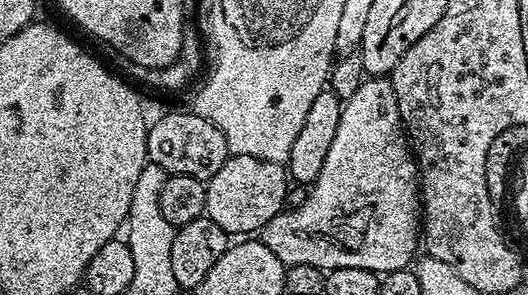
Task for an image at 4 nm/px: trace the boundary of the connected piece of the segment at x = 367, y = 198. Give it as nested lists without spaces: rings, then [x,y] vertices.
[[[367,77],[361,87],[357,87],[357,92],[343,102],[337,135],[329,147],[329,155],[325,155],[321,175],[317,175],[307,190],[305,203],[269,219],[257,237],[285,267],[301,263],[309,263],[309,267],[324,271],[337,267],[361,267],[382,275],[408,268],[416,260],[415,248],[421,245],[419,166],[407,140],[401,111],[397,107],[397,91],[393,91],[391,80]]]

